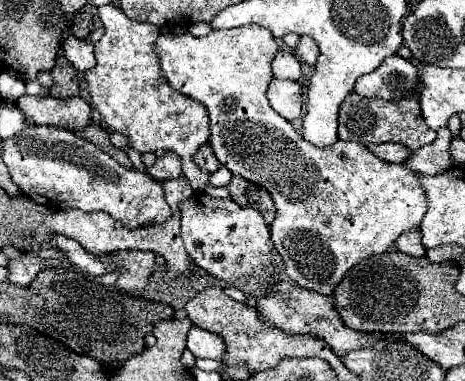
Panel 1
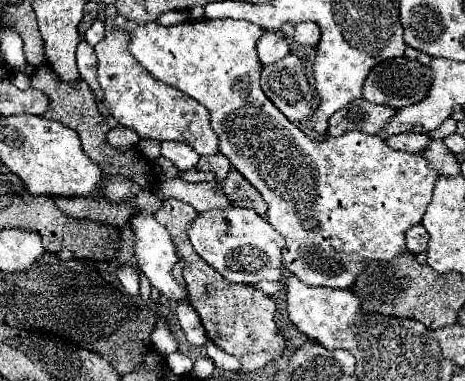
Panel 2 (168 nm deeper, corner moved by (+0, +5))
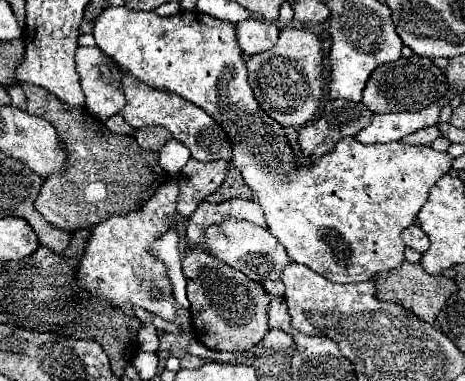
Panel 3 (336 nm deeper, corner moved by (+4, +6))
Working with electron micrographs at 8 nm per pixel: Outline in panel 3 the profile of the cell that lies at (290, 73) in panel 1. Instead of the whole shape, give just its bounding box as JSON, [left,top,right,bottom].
[235,18,279,56]

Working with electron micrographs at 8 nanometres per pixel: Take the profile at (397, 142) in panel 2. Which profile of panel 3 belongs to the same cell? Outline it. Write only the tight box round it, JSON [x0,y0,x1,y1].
[401,126,441,144]

